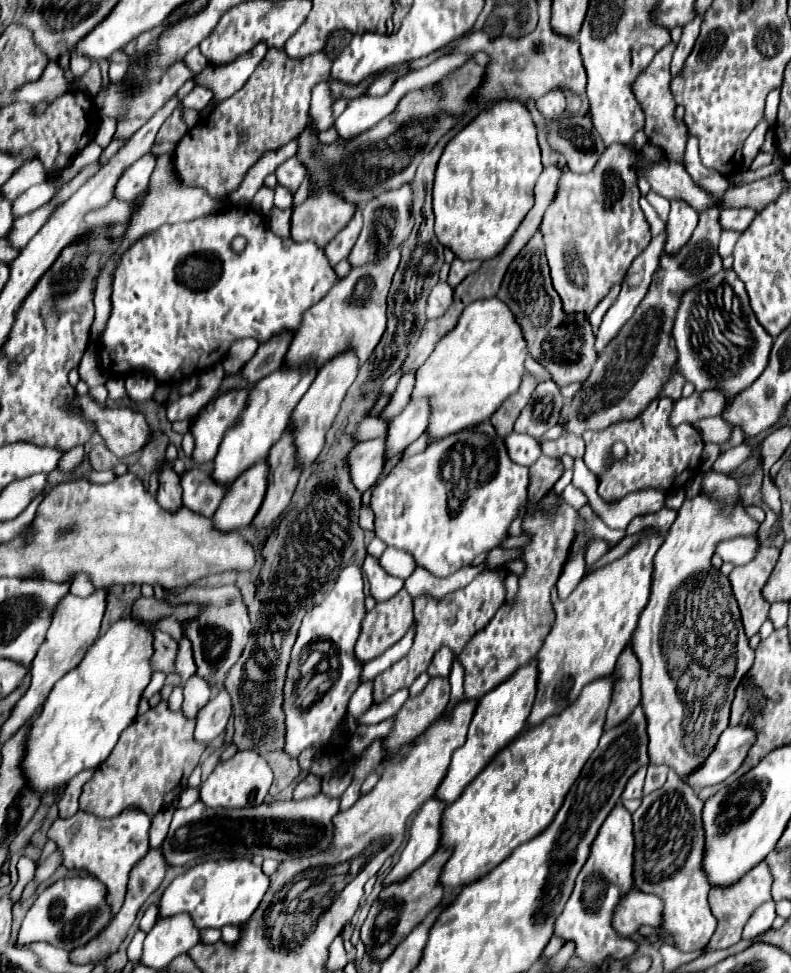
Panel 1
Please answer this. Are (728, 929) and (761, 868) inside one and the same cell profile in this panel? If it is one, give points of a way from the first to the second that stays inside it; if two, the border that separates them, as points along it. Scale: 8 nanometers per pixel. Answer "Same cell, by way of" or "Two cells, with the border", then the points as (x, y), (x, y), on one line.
Same cell, by way of (760, 895)

